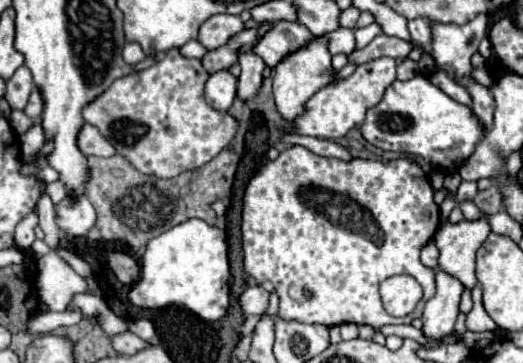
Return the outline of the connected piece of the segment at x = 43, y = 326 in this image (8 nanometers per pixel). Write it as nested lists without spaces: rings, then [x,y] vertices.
[[[80,310],[74,312],[48,312],[48,314],[34,314],[26,326],[28,334],[34,332],[52,332],[60,326],[74,326],[82,320]]]

